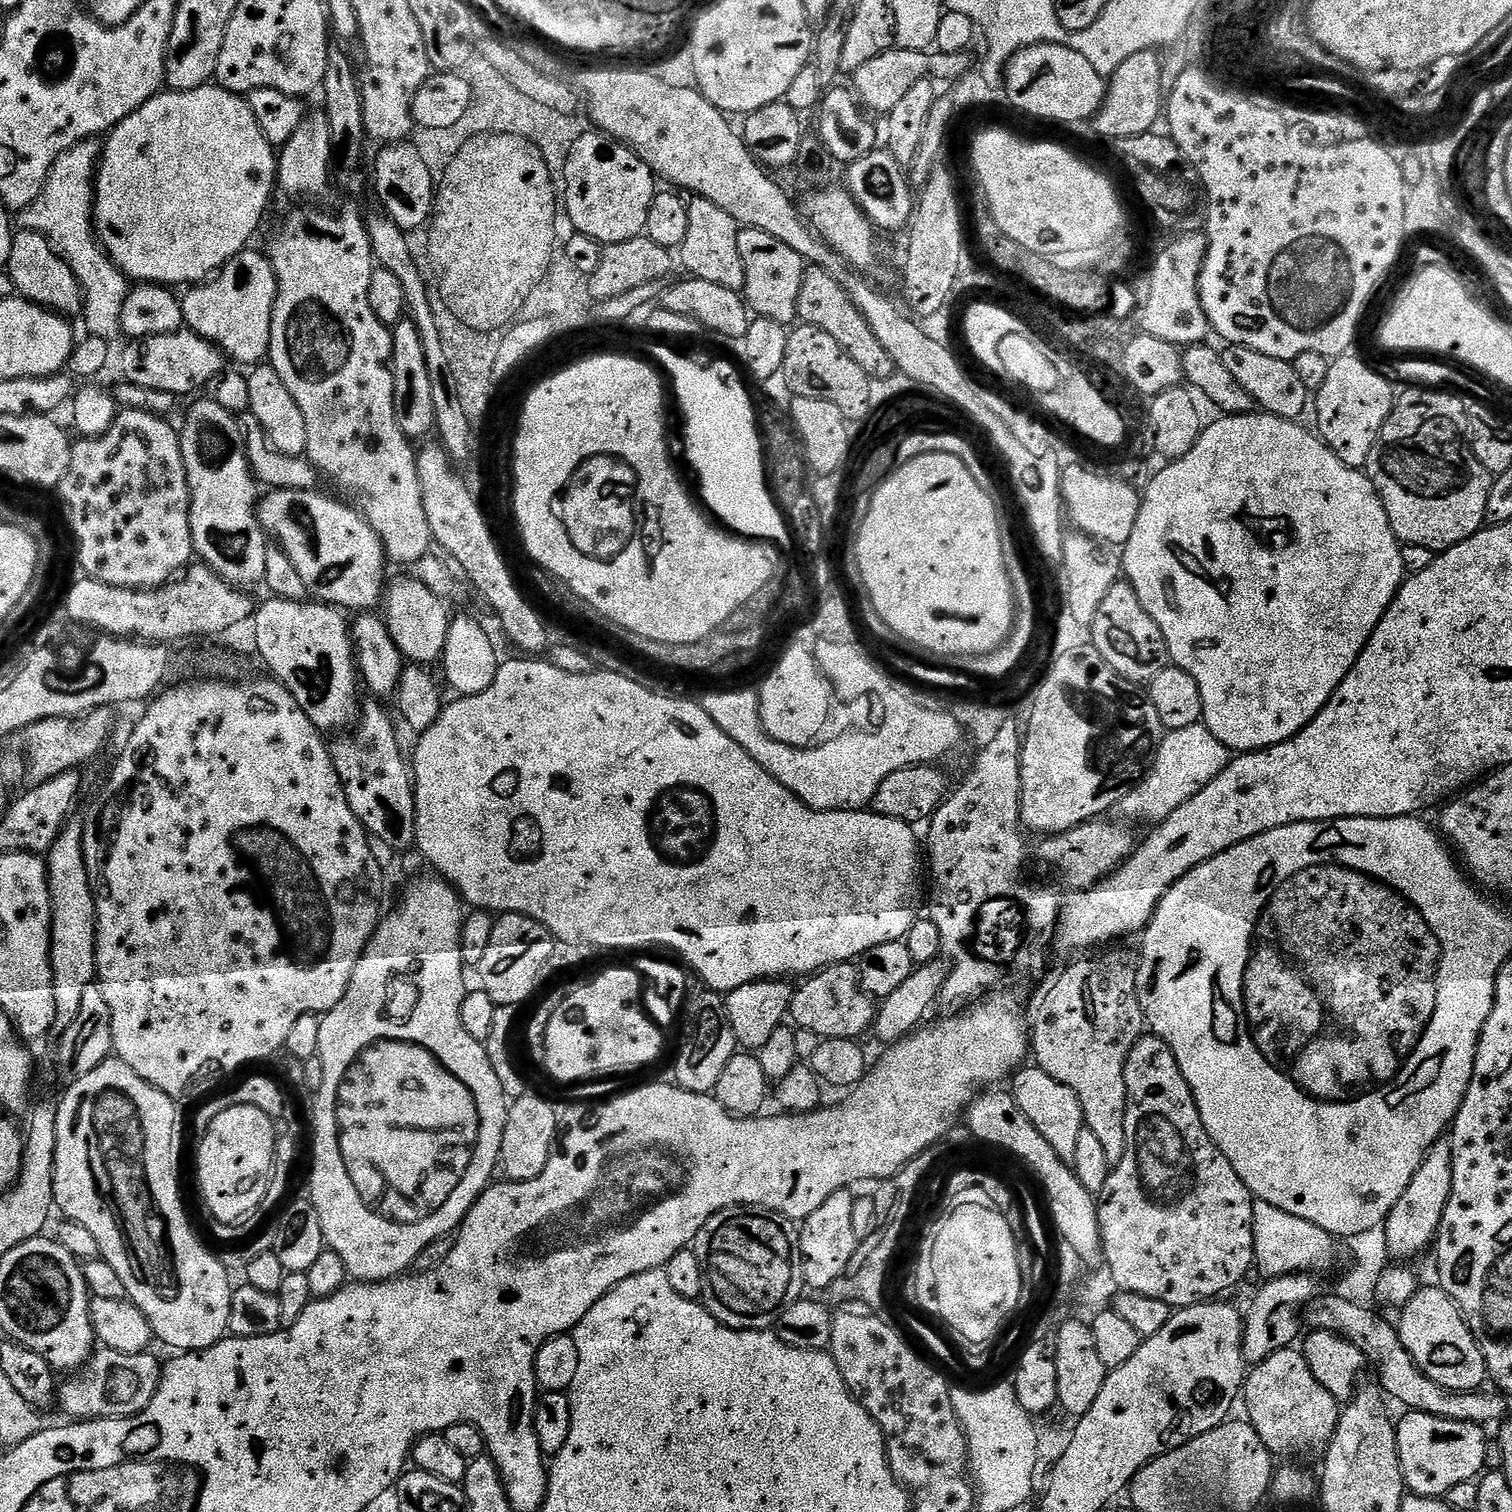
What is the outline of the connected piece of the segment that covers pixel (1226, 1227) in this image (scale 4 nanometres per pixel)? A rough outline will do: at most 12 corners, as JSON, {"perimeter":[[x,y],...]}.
{"perimeter":[[1166,1042],[1126,1058],[1106,1272],[1173,1310],[1253,1271],[1252,1191]]}

